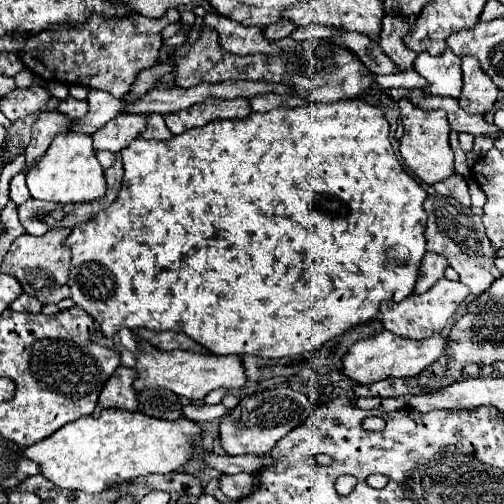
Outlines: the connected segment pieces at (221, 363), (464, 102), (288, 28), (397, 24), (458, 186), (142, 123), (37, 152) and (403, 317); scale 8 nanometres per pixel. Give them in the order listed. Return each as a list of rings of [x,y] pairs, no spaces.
[[[118,331],[114,339],[106,339],[104,335],[94,335],[94,341],[98,345],[108,345],[116,349],[122,355],[122,365],[134,367],[138,371],[138,379],[134,387],[138,391],[142,389],[168,389],[174,391],[176,395],[188,397],[188,399],[204,399],[210,391],[214,389],[240,389],[246,385],[246,371],[242,365],[242,357],[238,355],[226,355],[226,357],[216,357],[216,355],[202,355],[202,353],[192,353],[192,351],[154,351],[152,347],[142,347],[138,351],[138,339],[134,339],[132,331]]]
[[[462,57],[460,61],[462,61],[462,75],[464,75],[460,107],[468,113],[478,113],[478,115],[492,111],[494,103],[498,101],[500,89],[482,71],[480,61],[476,57]]]
[[[282,19],[282,23],[274,23],[274,25],[268,25],[262,29],[264,37],[270,39],[270,41],[276,41],[276,39],[284,39],[288,37],[292,31],[294,31],[294,23],[290,23],[290,19]]]
[[[386,15],[382,21],[382,31],[374,37],[386,57],[394,61],[398,71],[408,71],[414,65],[416,53],[404,45],[404,35],[408,35],[410,25],[402,17]]]
[[[452,175],[450,179],[444,179],[442,183],[436,183],[434,189],[440,195],[446,197],[454,197],[456,201],[460,201],[464,207],[470,207],[470,193],[468,193],[468,185],[460,175]]]
[[[146,113],[144,119],[140,115],[118,115],[116,119],[112,119],[110,123],[106,123],[102,129],[98,129],[92,139],[94,139],[94,149],[96,151],[120,151],[122,147],[126,147],[132,139],[136,139],[142,129],[146,127]]]
[[[42,111],[38,115],[38,121],[32,125],[32,141],[30,141],[30,145],[26,147],[26,153],[24,153],[24,157],[26,157],[26,165],[22,169],[24,175],[46,153],[46,149],[52,143],[54,135],[66,131],[66,123],[72,123],[72,121],[58,115],[56,111]]]
[[[446,277],[440,279],[430,291],[422,295],[410,295],[400,303],[384,303],[380,307],[382,319],[380,323],[384,325],[386,331],[402,337],[402,339],[428,339],[434,333],[442,333],[452,325],[452,317],[456,315],[458,307],[464,303],[468,291],[466,285],[460,281],[448,281]]]

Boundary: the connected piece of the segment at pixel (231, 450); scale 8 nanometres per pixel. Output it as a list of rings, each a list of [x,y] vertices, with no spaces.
[[[288,387],[246,395],[234,409],[220,417],[220,445],[228,455],[266,455],[284,435],[288,435],[294,427],[302,425],[312,415],[312,411],[314,407],[308,397]]]

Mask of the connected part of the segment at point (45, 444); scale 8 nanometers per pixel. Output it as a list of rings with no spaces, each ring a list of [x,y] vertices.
[[[104,409],[98,419],[82,417],[76,419],[74,423],[66,423],[66,427],[60,427],[58,433],[50,435],[50,439],[44,439],[42,443],[34,443],[24,449],[24,455],[38,463],[42,467],[42,473],[46,479],[50,479],[56,487],[62,489],[78,489],[84,493],[100,493],[106,487],[122,485],[122,483],[132,483],[136,477],[146,477],[146,475],[166,475],[172,471],[178,471],[184,467],[196,453],[198,443],[202,441],[202,427],[190,419],[176,419],[176,421],[166,421],[166,419],[156,419],[148,417],[140,411],[124,411],[124,409]]]

